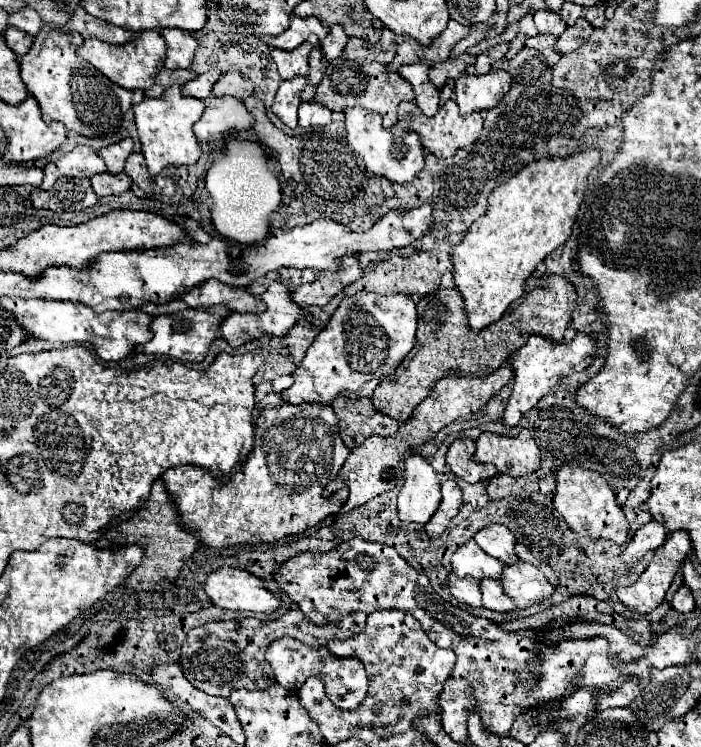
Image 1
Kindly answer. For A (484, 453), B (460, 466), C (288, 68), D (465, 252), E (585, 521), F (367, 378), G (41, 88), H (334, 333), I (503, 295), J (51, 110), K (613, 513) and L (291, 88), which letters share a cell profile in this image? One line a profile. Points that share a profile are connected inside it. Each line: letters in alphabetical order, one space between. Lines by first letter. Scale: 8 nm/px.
A
B
C
D I
E K
F H
G J
L

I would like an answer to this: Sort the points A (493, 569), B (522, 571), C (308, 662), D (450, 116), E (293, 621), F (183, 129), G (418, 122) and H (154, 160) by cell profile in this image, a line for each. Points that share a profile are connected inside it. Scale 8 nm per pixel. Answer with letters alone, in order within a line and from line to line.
A
B
C
D G
E
F H

